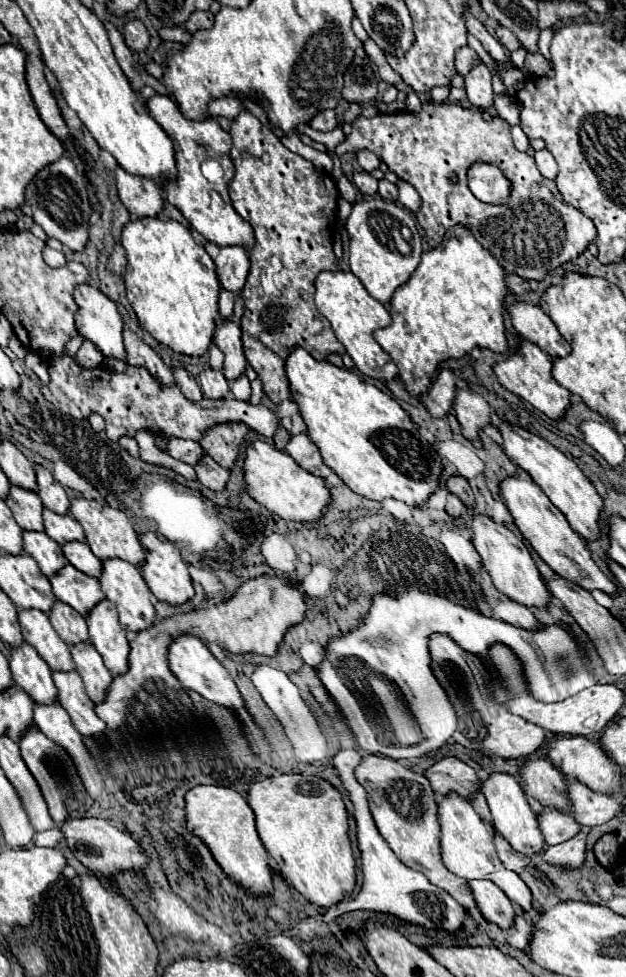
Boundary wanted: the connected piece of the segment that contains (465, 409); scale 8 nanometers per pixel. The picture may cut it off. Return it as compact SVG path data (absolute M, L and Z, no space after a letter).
M460 389L456 393L456 403L454 403L456 419L460 423L462 435L478 449L482 449L482 441L478 439L478 433L482 427L490 423L490 407L486 399L470 389Z

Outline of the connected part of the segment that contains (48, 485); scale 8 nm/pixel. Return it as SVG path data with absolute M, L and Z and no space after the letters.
M40 465L36 467L36 477L38 477L38 489L40 489L38 495L44 503L44 507L58 515L66 515L70 509L70 499L68 499L68 493L64 491L64 487L60 483L56 483L52 473Z

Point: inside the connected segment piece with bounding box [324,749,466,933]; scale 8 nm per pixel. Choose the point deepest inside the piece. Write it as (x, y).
(389, 886)

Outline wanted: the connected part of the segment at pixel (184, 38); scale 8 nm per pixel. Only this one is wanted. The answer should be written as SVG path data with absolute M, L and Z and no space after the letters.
M160 27L160 31L158 31L158 35L162 37L162 39L166 39L166 41L176 41L176 43L188 43L190 41L190 33L188 31L184 31L184 29L180 29L180 27Z

